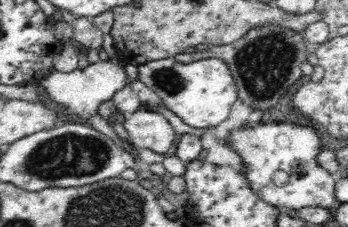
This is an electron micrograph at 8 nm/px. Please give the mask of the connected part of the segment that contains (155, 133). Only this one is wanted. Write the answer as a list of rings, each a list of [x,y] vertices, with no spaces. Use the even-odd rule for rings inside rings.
[[[144,107],[126,115],[123,127],[129,134],[129,143],[137,149],[149,148],[164,156],[172,153],[179,138],[163,114]]]

